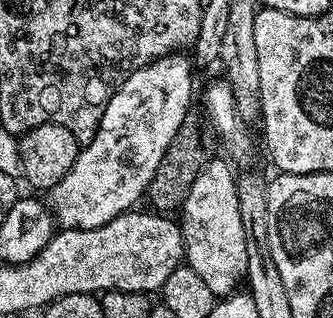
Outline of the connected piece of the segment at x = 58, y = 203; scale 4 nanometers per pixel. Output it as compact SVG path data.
M165 54L149 66L135 70L110 96L96 134L83 143L70 172L47 191L46 202L57 227L102 228L102 224L128 213L139 198L141 201L145 197L158 164L162 164L162 156L166 156L166 148L170 148L170 140L174 140L174 132L182 128L190 114L193 63L182 55Z

